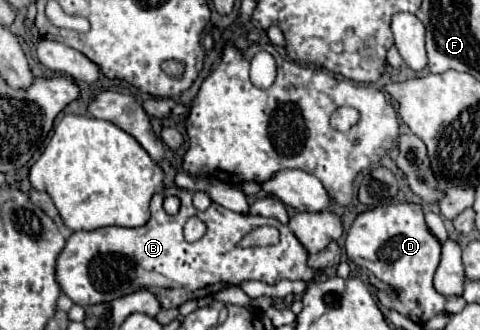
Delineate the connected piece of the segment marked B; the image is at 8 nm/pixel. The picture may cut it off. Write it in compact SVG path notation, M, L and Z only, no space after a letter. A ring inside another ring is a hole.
M165 188L151 200L151 218L141 228L121 228L107 226L91 232L73 232L67 240L63 252L57 258L57 282L61 290L79 306L93 306L99 302L111 302L115 298L133 294L141 288L141 270L161 274L171 280L167 288L151 290L163 308L177 308L179 304L215 294L213 288L221 286L241 286L247 280L259 280L265 284L277 284L279 280L303 280L311 282L315 270L307 264L309 252L301 246L297 236L289 226L275 218L263 218L251 214L237 214L219 204L211 204L205 212L199 212L199 220L207 226L207 232L197 242L187 242L183 236L183 226L187 218L197 216L197 208L191 202L191 194L183 188ZM167 196L177 196L181 208L175 216L167 214L163 200ZM257 226L275 226L281 232L281 240L267 248L241 248L239 242ZM203 290L205 292L197 292Z

